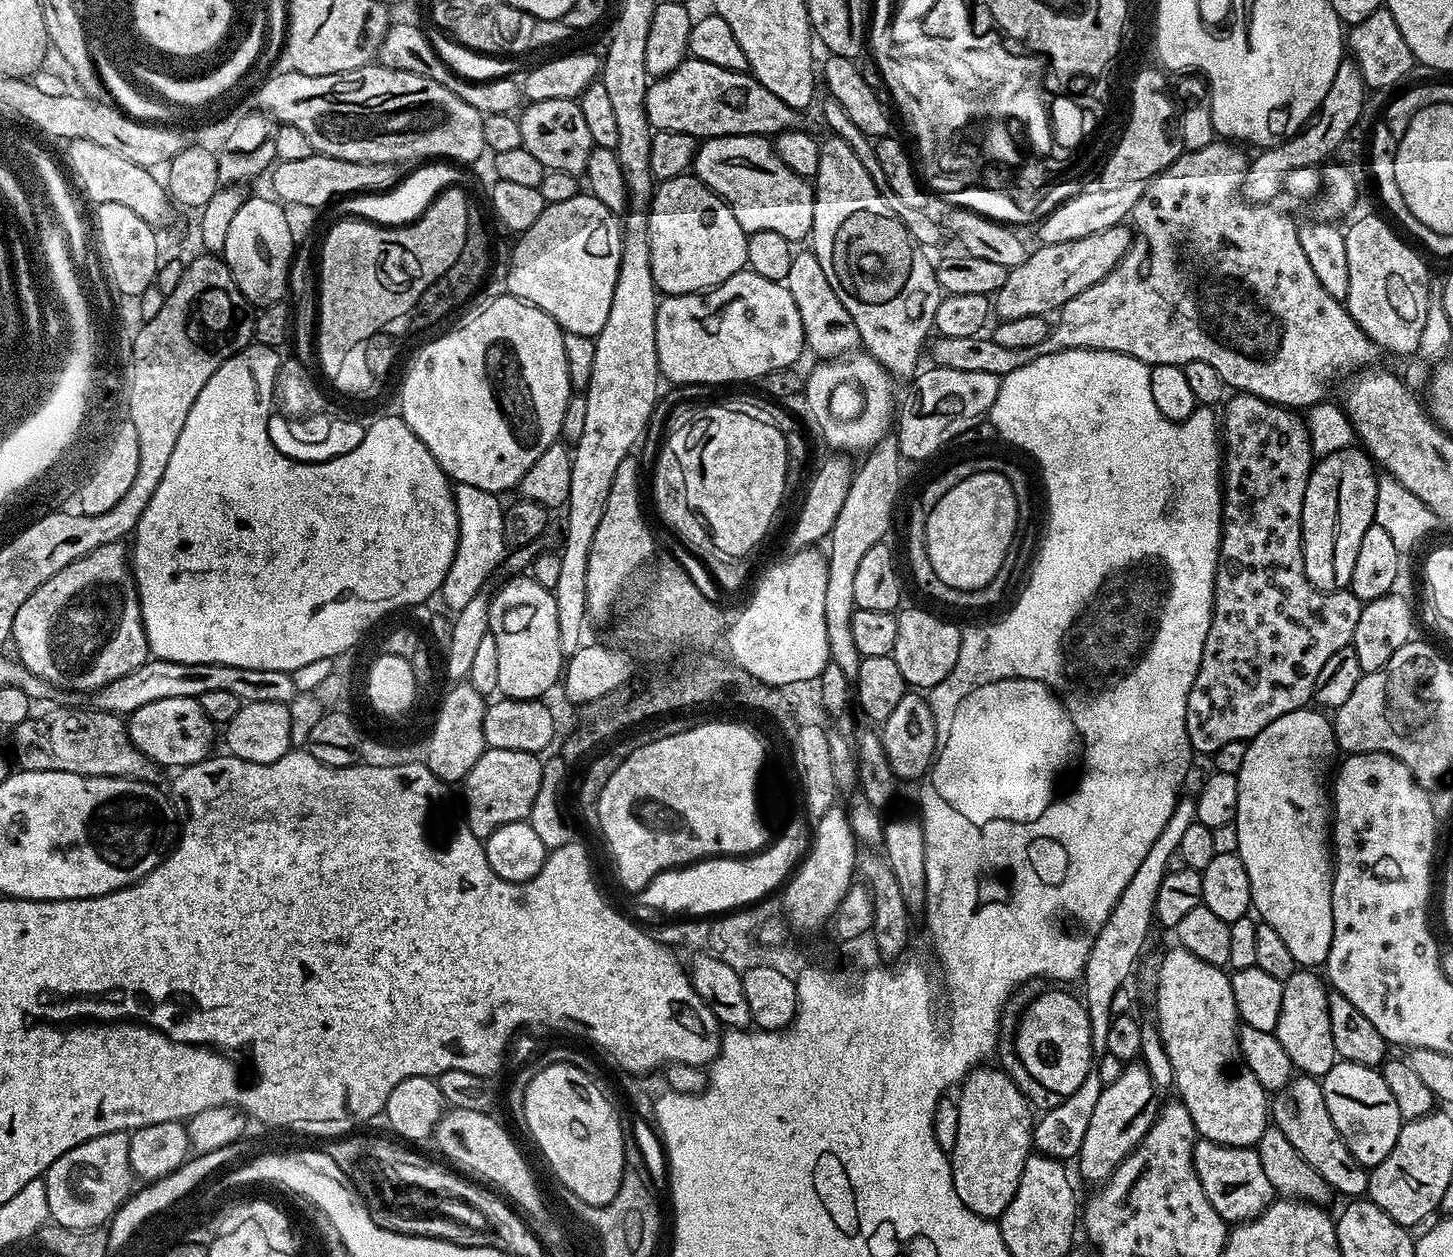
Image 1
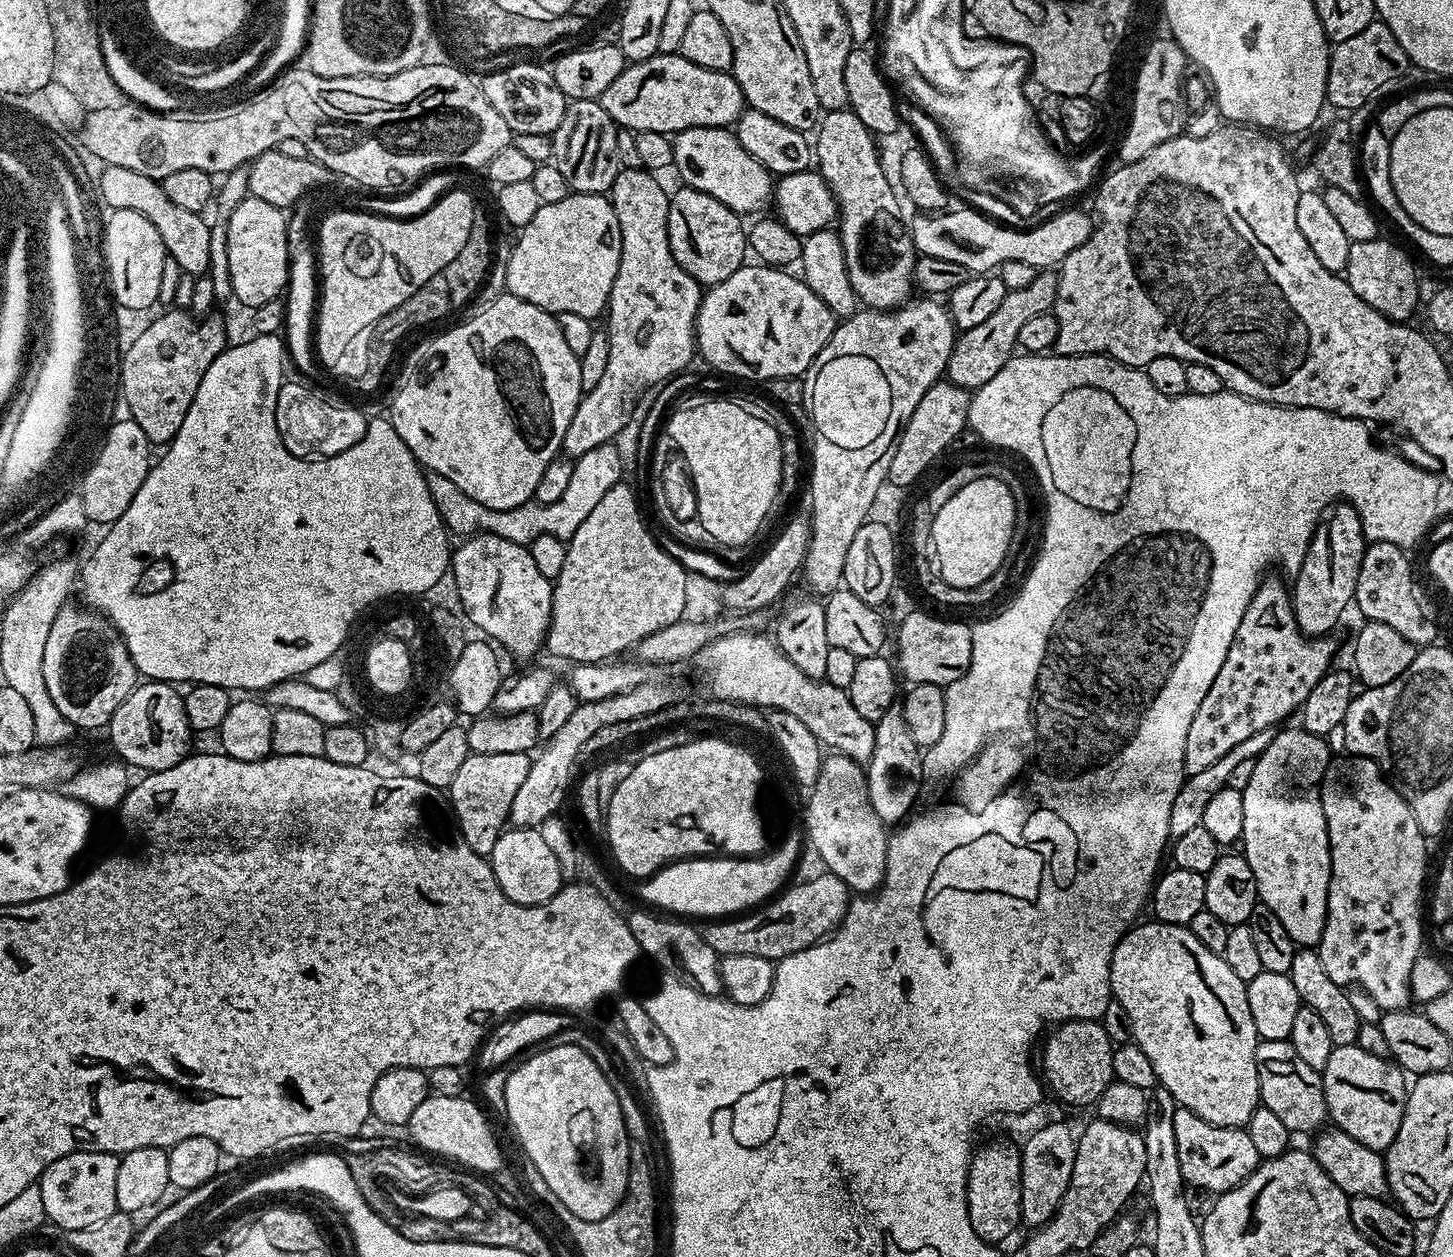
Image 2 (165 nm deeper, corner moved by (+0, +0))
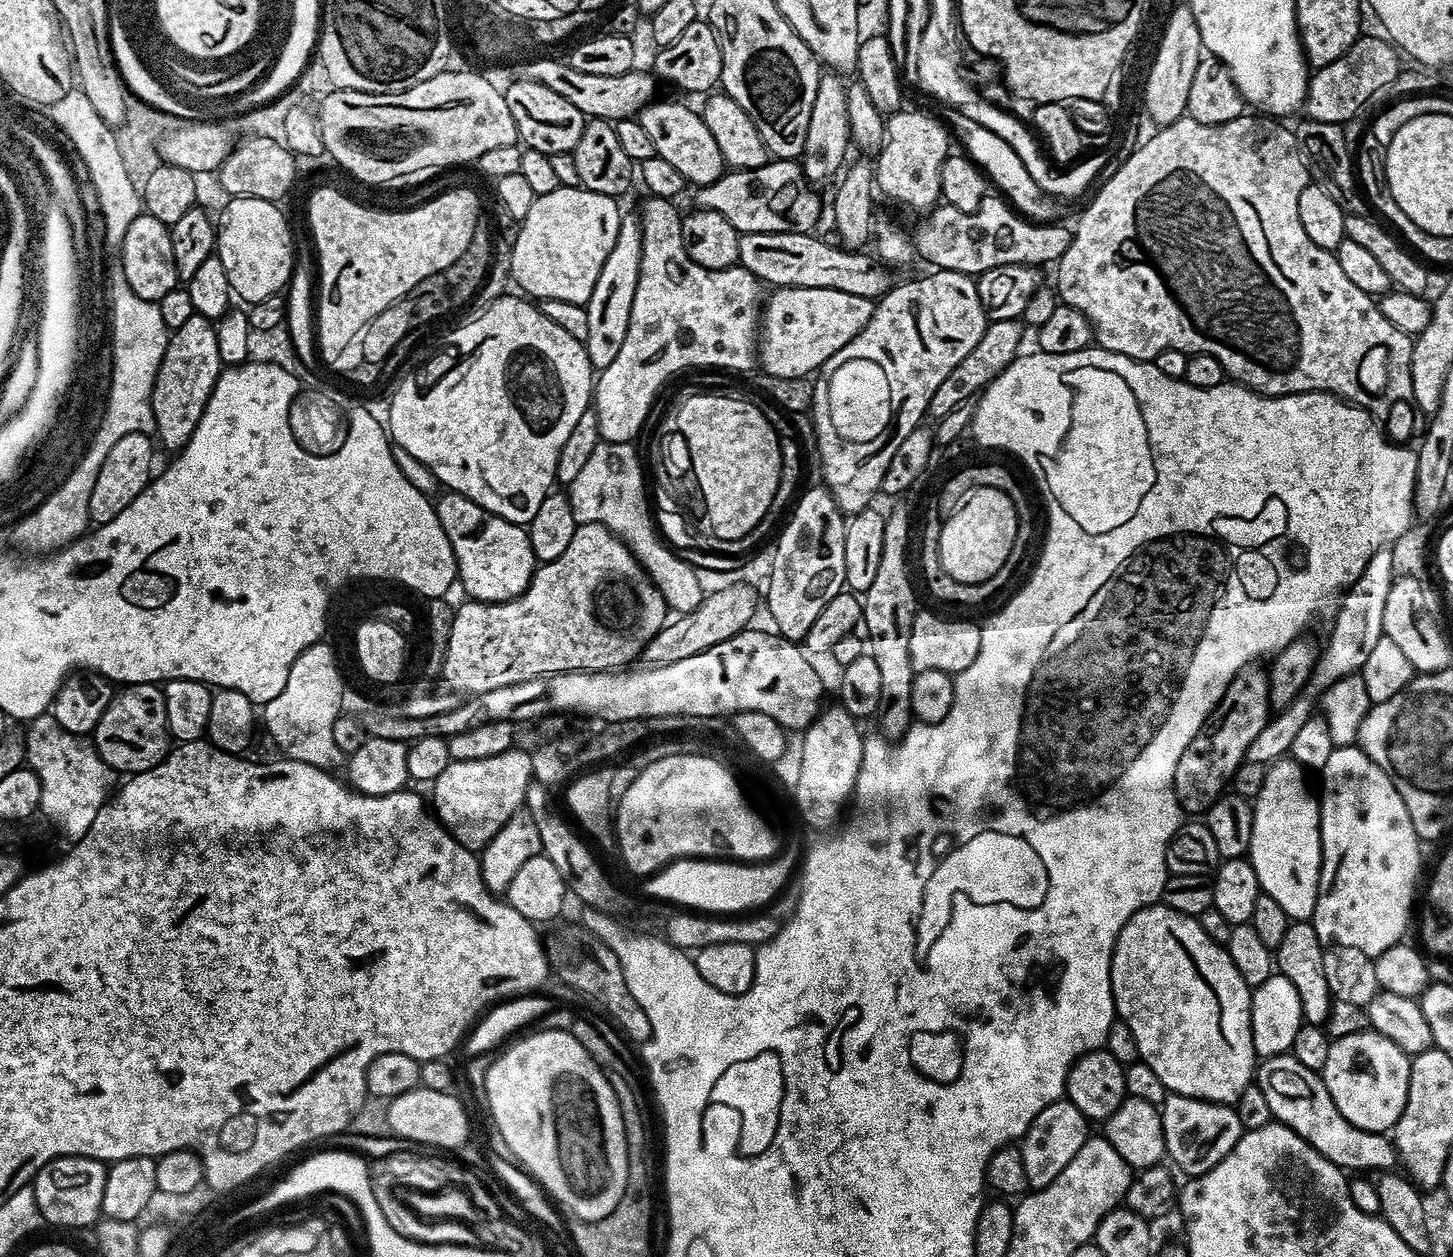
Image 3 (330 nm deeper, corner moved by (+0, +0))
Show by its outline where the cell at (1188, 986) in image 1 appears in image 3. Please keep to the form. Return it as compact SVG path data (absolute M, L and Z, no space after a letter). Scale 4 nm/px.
M1163 902L1152 904L1149 908L1135 909L1130 922L1126 922L1122 926L1112 951L1112 997L1116 1003L1117 1017L1124 1020L1126 1026L1130 1026L1130 1030L1134 1034L1134 1042L1138 1042L1140 1060L1158 1074L1162 1085L1169 1093L1232 1106L1253 1083L1258 1072L1258 1057L1252 1041L1252 989L1242 978L1242 974L1238 974L1238 966L1234 966L1227 947L1214 943L1210 934L1206 934L1206 930L1202 930L1197 917L1182 914L1178 910L1169 908Z

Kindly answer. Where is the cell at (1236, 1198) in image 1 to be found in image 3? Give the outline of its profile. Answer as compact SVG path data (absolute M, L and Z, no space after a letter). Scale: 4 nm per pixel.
M1168 1094L1162 1105L1161 1118L1165 1130L1167 1159L1172 1159L1188 1178L1206 1174L1214 1166L1218 1166L1218 1162L1222 1162L1222 1158L1226 1158L1230 1150L1234 1150L1246 1131L1235 1107L1215 1104L1209 1100L1195 1100L1189 1096Z

